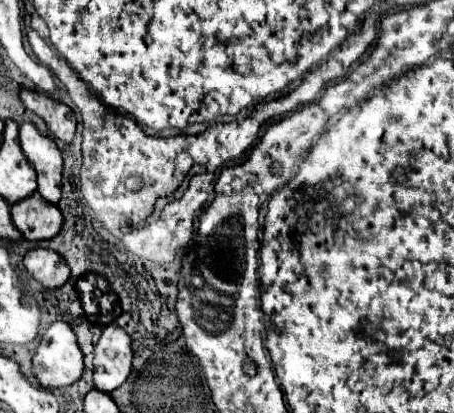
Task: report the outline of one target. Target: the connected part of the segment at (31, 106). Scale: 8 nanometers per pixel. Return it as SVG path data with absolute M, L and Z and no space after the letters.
M23 89L19 97L21 97L23 105L29 111L39 115L47 123L47 127L53 131L53 135L57 139L61 139L63 143L71 143L73 141L77 121L73 117L73 111L67 105L63 105L59 101L53 101L51 97L43 95L43 93L29 91L29 89Z

